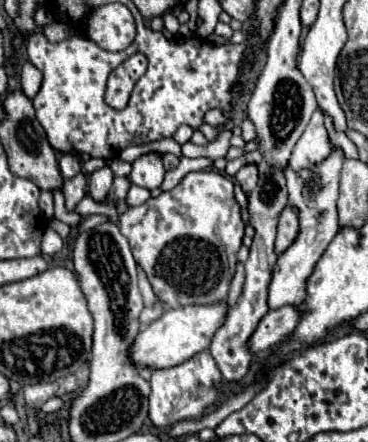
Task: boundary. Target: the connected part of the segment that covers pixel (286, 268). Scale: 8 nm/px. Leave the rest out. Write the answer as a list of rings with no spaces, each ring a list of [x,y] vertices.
[[[332,149],[332,155],[302,171],[292,171],[290,167],[284,169],[284,179],[288,185],[288,199],[294,207],[298,207],[298,219],[300,219],[300,235],[296,241],[278,257],[272,281],[268,287],[268,307],[274,311],[282,305],[300,305],[300,299],[304,299],[304,279],[312,275],[312,267],[316,267],[316,259],[320,259],[320,251],[332,243],[332,235],[340,231],[338,215],[336,215],[336,201],[338,201],[338,179],[342,169],[342,151]]]

